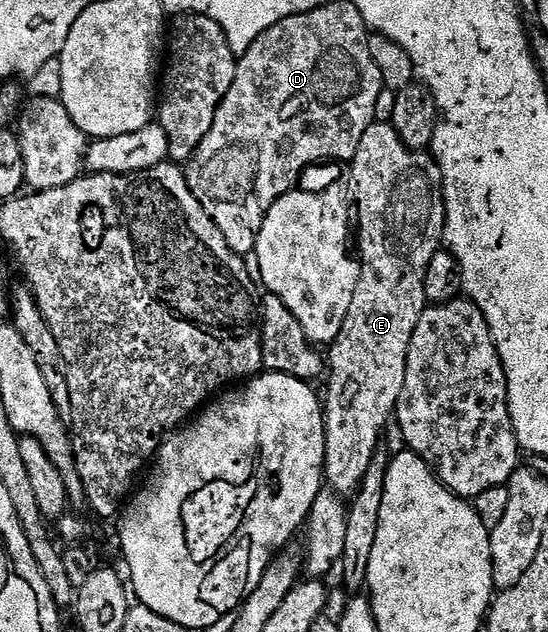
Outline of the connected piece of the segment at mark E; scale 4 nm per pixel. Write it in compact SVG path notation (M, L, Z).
M374 123L367 127L367 131L363 135L363 139L359 143L359 147L357 148L357 153L353 157L351 162L351 168L353 168L353 189L351 185L351 193L357 196L357 205L355 201L355 225L361 228L361 257L359 256L361 274L359 275L359 283L355 287L355 291L353 292L353 298L351 299L351 303L349 304L349 310L347 311L347 319L343 323L343 327L339 331L339 335L337 336L336 341L333 342L331 348L327 353L327 377L329 373L329 390L326 393L323 393L323 408L325 410L325 475L324 480L327 482L328 488L329 485L334 489L337 493L349 493L348 495L356 494L357 488L361 485L361 480L365 478L367 475L367 467L371 466L372 457L375 455L379 444L382 442L381 432L385 429L385 424L390 424L391 418L394 416L395 410L397 408L397 400L399 399L399 395L403 391L403 379L407 375L407 351L411 347L411 335L415 335L415 327L419 323L419 319L423 315L423 311L427 307L427 302L425 299L425 292L423 291L423 275L427 271L427 263L431 263L431 255L435 255L438 249L442 248L443 238L445 236L445 196L443 195L443 191L441 190L441 169L437 166L437 161L433 158L432 152L429 151L414 151L409 149L403 143L403 139L399 139L399 135L395 130L393 130L392 124L389 123Z

